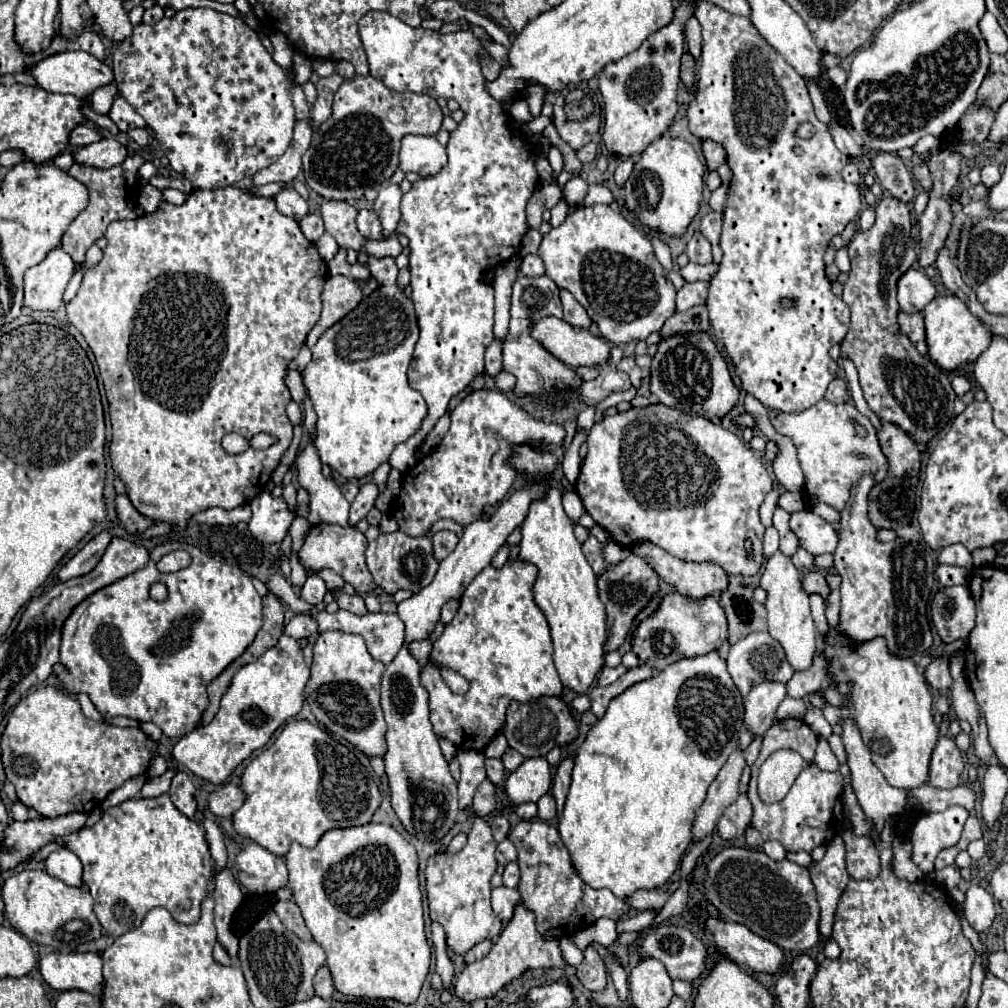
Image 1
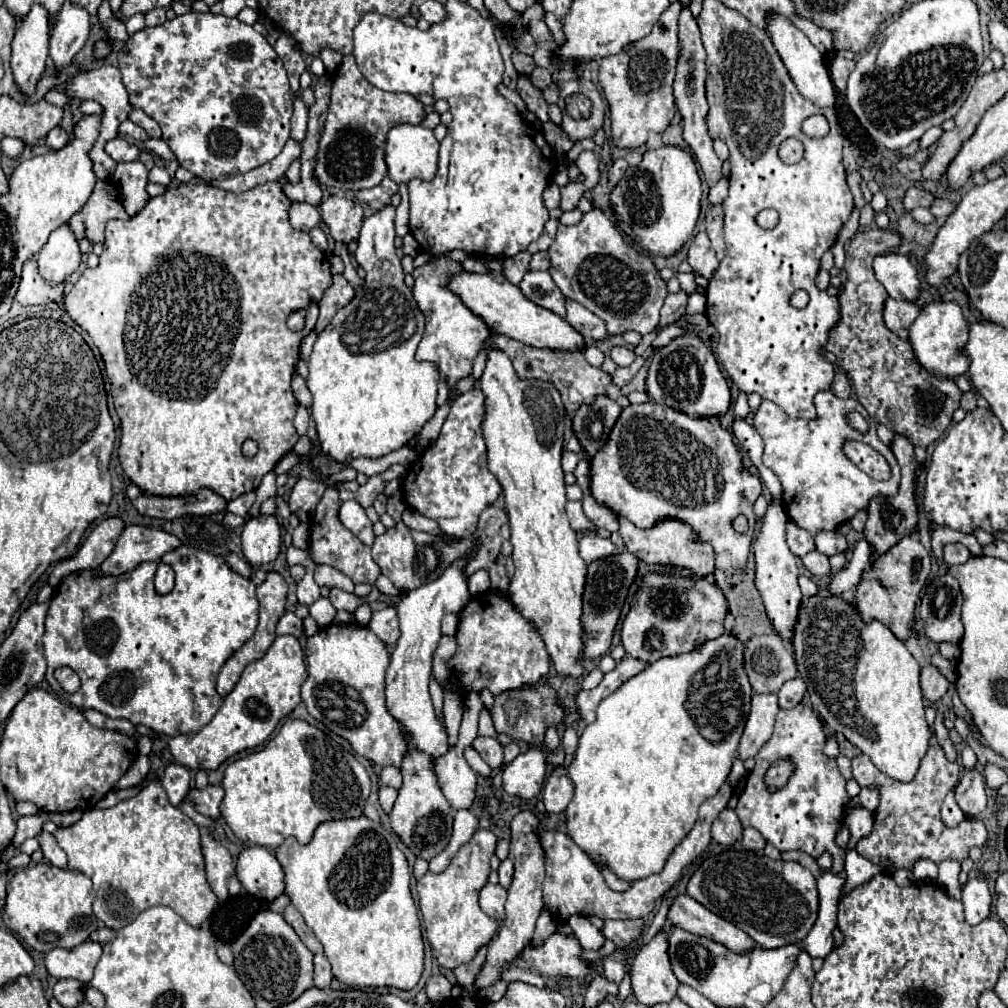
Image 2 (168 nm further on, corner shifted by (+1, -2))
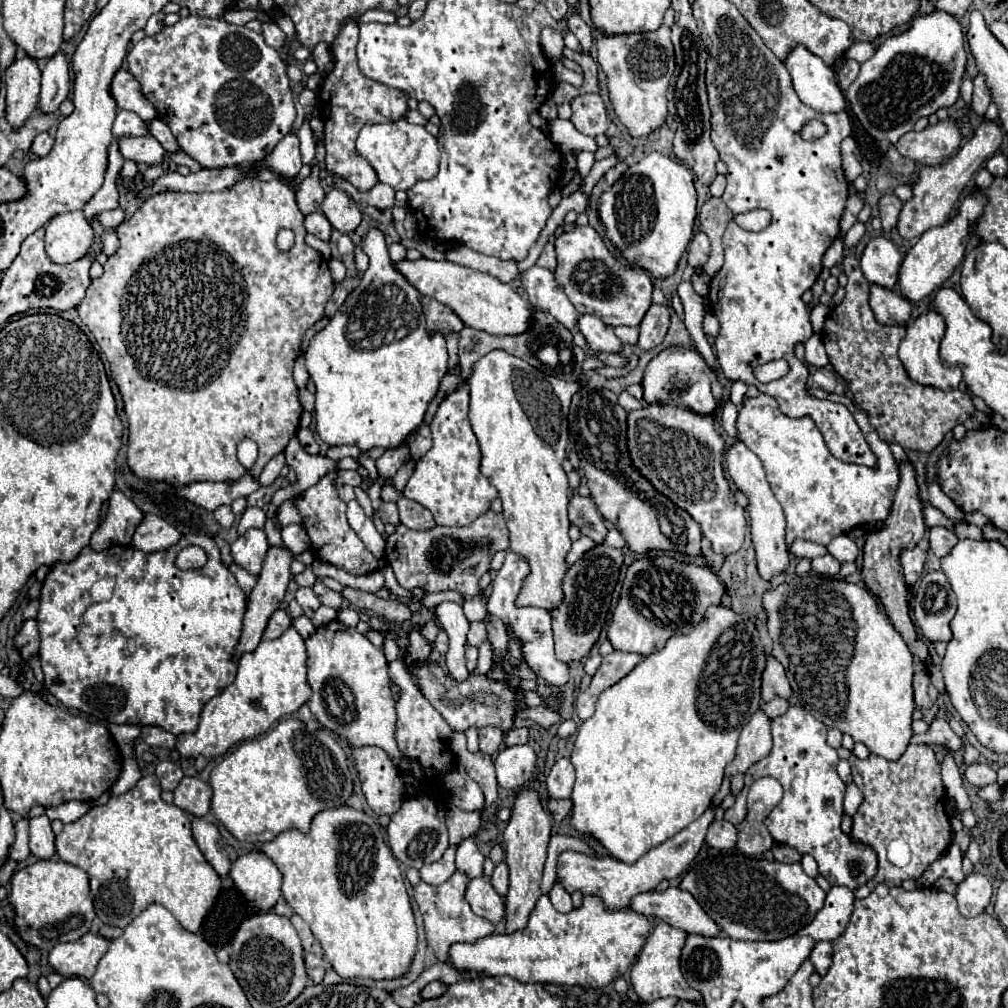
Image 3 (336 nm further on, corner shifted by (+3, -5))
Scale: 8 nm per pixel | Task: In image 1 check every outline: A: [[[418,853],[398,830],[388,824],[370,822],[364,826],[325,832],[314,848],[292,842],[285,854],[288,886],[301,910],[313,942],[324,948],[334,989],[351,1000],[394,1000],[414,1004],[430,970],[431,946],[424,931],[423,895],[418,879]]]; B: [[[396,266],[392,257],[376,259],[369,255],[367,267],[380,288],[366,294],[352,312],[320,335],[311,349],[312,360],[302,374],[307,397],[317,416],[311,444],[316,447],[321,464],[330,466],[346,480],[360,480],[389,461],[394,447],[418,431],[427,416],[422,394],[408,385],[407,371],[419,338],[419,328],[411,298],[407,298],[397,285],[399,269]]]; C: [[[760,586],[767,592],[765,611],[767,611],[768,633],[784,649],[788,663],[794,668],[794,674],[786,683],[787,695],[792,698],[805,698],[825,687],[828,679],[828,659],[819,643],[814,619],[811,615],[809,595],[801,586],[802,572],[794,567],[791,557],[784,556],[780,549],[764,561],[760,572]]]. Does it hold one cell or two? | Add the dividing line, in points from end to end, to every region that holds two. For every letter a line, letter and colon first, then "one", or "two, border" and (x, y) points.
A: one
B: one
C: two, border (818, 646), (813, 655), (811, 665), (801, 671), (795, 671)

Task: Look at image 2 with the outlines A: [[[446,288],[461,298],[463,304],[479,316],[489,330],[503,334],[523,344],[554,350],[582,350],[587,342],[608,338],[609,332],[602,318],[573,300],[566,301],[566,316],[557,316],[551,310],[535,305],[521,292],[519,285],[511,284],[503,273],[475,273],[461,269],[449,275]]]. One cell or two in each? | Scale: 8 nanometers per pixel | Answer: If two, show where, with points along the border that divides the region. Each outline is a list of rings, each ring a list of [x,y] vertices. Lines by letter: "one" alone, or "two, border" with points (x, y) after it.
A: two, border (563, 319), (575, 329), (587, 341)

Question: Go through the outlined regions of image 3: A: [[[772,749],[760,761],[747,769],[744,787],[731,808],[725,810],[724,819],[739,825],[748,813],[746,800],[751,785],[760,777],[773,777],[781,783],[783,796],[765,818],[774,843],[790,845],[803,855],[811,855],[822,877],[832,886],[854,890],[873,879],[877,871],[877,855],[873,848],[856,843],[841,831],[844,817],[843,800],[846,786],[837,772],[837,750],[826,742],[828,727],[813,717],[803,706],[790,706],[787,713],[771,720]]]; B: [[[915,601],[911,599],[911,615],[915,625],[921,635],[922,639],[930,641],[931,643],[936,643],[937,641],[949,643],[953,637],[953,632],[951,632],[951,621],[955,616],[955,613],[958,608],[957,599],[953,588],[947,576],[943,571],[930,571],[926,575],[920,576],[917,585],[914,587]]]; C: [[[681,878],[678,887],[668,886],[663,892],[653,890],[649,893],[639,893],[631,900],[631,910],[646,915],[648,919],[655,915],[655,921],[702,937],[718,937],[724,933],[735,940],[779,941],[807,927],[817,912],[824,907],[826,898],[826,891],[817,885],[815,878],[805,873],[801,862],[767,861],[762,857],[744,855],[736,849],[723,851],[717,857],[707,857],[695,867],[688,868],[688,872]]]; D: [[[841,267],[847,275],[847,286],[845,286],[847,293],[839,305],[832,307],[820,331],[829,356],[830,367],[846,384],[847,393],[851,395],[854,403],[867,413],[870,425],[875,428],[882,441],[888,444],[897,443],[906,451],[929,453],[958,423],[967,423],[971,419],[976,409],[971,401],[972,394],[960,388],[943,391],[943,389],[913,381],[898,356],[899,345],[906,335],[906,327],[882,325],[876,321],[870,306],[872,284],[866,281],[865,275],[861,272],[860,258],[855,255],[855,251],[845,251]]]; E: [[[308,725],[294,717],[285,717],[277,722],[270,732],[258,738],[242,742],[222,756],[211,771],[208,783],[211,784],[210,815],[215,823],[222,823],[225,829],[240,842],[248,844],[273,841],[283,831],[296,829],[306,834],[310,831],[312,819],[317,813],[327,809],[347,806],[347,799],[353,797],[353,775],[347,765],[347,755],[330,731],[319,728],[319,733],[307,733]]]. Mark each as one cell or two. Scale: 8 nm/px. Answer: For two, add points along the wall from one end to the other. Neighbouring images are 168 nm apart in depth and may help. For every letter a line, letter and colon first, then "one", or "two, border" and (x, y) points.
A: one
B: one
C: two, border (678, 887), (686, 890), (723, 932)
D: one
E: one

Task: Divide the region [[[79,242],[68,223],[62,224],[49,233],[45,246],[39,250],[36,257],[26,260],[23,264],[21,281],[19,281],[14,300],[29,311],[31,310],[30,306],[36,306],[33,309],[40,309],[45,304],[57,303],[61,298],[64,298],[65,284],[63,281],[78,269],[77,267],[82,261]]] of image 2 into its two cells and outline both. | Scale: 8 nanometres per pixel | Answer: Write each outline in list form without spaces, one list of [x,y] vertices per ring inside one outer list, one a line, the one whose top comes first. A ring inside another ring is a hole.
[[[66,223],[49,233],[45,246],[36,255],[39,272],[50,283],[65,281],[82,261],[79,240]]]
[[[36,257],[26,260],[22,266],[21,281],[15,294],[15,301],[25,307],[27,311],[30,306],[40,309],[45,304],[57,303],[64,298],[65,284],[62,282],[50,283],[39,272]]]

